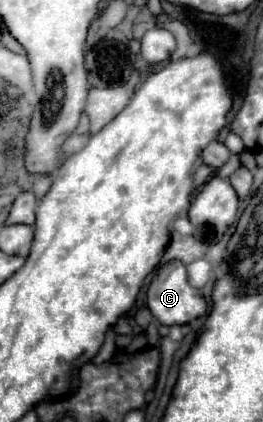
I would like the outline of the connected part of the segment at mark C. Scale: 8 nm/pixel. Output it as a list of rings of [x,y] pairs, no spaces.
[[[171,260],[163,266],[159,266],[159,272],[153,276],[151,286],[147,290],[147,304],[151,314],[165,326],[173,326],[173,324],[187,324],[199,316],[203,316],[207,312],[207,302],[205,298],[199,294],[197,288],[193,288],[187,282],[187,270],[185,264],[179,260]]]

